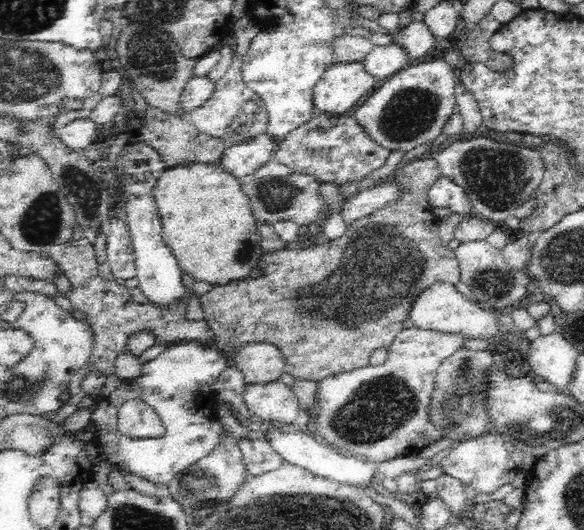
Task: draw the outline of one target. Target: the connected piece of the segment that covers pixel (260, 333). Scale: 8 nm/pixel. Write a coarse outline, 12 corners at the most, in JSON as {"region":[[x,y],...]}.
{"region":[[427,192],[201,295],[213,346],[297,380],[369,365],[431,283],[461,282]]}

